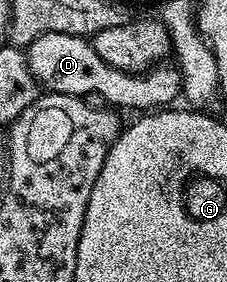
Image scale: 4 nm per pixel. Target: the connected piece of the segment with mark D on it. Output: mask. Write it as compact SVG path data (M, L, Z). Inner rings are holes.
M46 33L26 46L25 52L29 71L44 90L55 95L82 98L91 95L87 93L96 93L100 102L119 111L158 111L170 106L174 102L171 100L175 96L178 98L183 88L182 75L174 64L160 63L144 74L126 73L117 67L109 67L109 63L97 55L94 44L86 37Z

